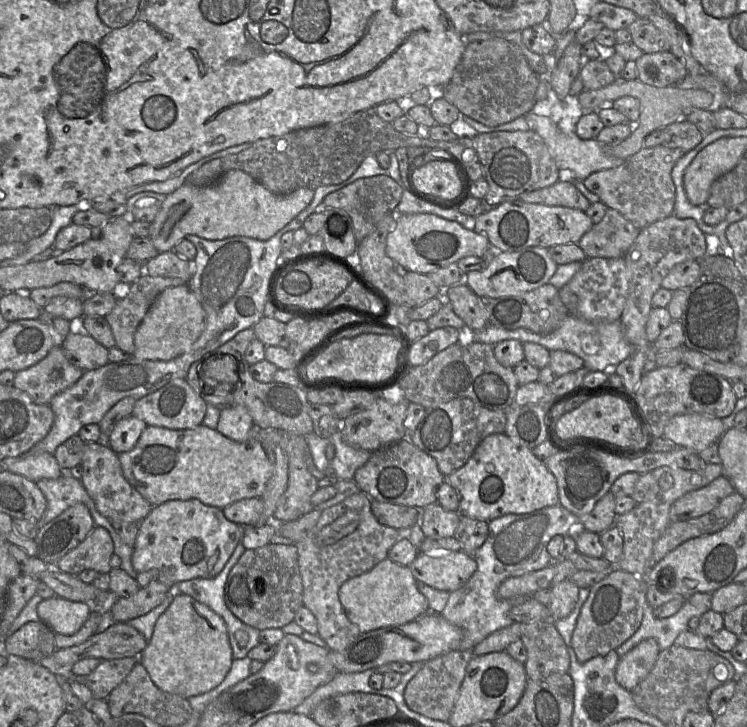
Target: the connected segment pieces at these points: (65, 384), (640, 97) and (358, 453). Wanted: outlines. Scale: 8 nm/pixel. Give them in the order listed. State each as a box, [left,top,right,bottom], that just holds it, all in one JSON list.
[[14,346,84,405],[578,79,715,160],[305,431,372,511]]

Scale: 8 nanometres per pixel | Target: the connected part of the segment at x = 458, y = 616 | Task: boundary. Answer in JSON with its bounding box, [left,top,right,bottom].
[441,504,581,650]

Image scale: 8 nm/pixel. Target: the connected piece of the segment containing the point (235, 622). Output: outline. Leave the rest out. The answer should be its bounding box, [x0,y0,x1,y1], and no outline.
[175,542,260,659]

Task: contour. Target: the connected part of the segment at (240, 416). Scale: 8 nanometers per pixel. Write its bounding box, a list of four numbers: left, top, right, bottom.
[217,405,254,442]

